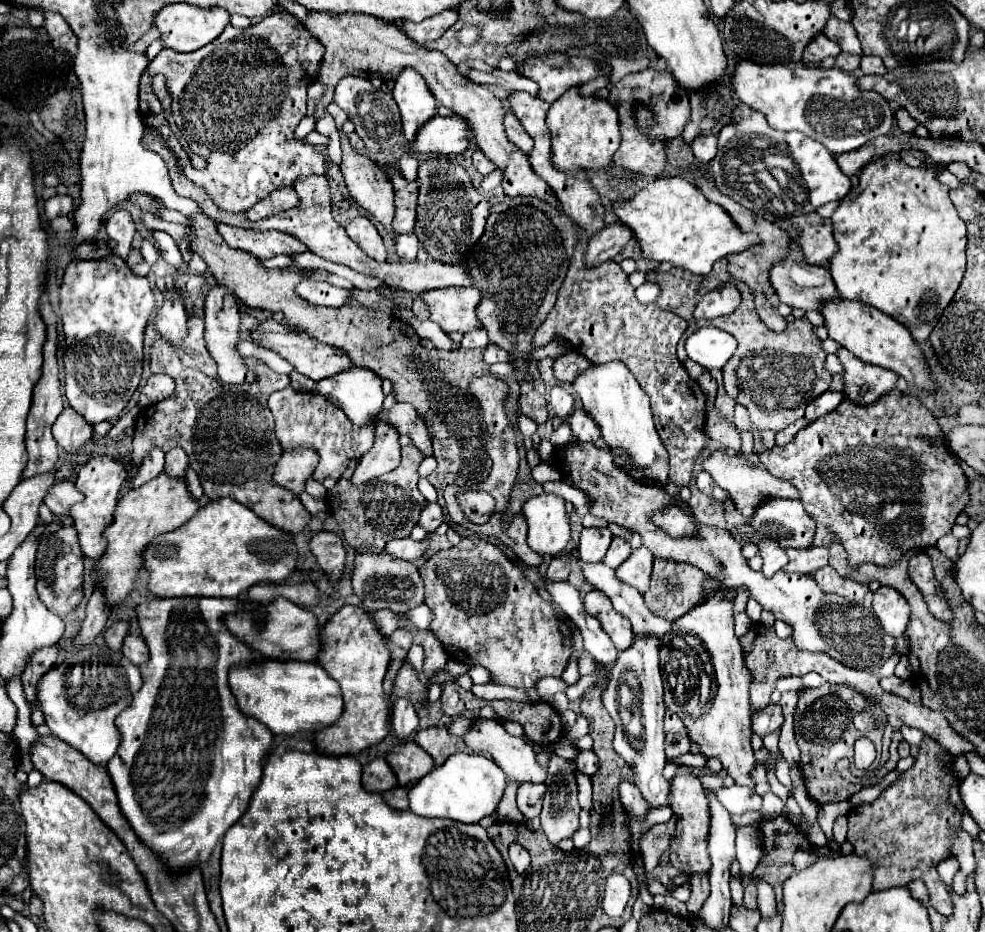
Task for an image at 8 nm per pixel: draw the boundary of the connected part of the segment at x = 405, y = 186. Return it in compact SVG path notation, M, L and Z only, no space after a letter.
M386 169L386 171L396 189L396 213L394 213L392 229L396 235L412 233L418 217L418 183L416 181L408 183L394 169Z

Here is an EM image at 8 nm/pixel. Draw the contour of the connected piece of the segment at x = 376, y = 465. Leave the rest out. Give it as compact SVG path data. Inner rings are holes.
M378 421L374 447L358 461L358 467L352 475L352 483L360 485L360 483L366 483L368 479L390 473L398 463L400 463L398 433L390 425L384 425L382 421Z

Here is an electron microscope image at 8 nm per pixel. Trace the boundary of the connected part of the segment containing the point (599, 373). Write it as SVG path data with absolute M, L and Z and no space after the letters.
M620 361L610 365L592 365L572 383L572 387L580 395L584 411L600 427L608 451L614 457L626 457L628 463L636 471L642 471L654 485L664 485L668 481L668 453L654 427L650 401L628 367Z

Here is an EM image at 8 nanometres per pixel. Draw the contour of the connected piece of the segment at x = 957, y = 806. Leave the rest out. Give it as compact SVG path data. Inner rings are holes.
M924 737L914 767L902 773L876 801L858 805L848 813L848 841L860 855L874 859L874 867L878 867L880 857L898 857L898 865L884 865L884 871L876 871L876 877L880 879L874 879L872 889L880 891L920 879L928 887L932 907L942 915L952 913L952 901L946 885L942 885L936 873L936 865L950 857L950 839L952 833L960 829L960 817L964 811L962 799L958 795L958 779L948 767L950 757L944 755L944 749L930 737ZM938 757L942 757L946 763L938 761ZM920 767L936 767L936 779L932 769Z

